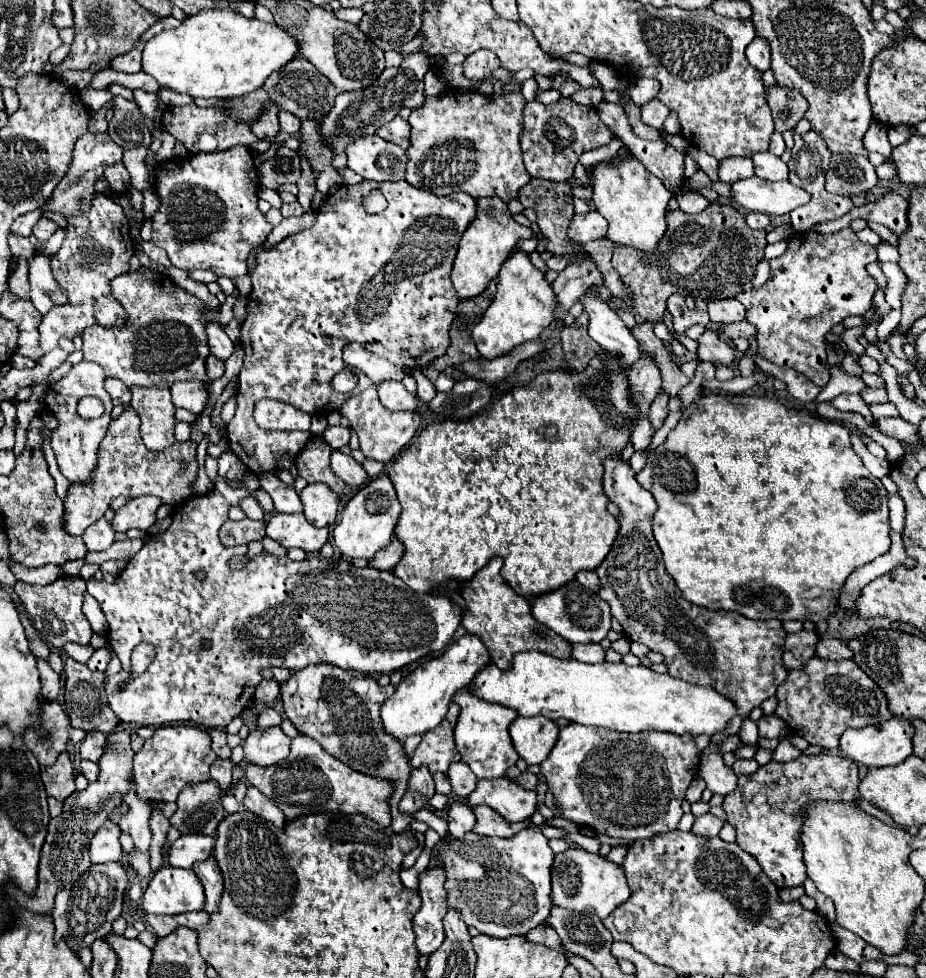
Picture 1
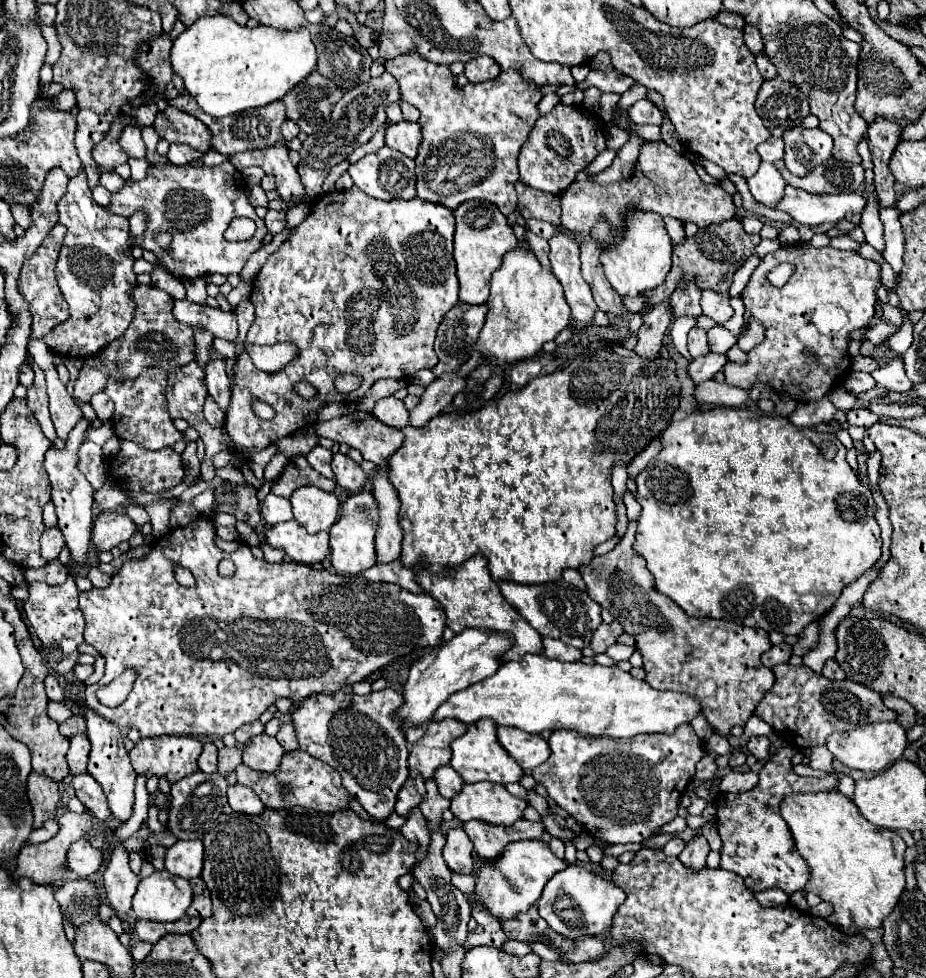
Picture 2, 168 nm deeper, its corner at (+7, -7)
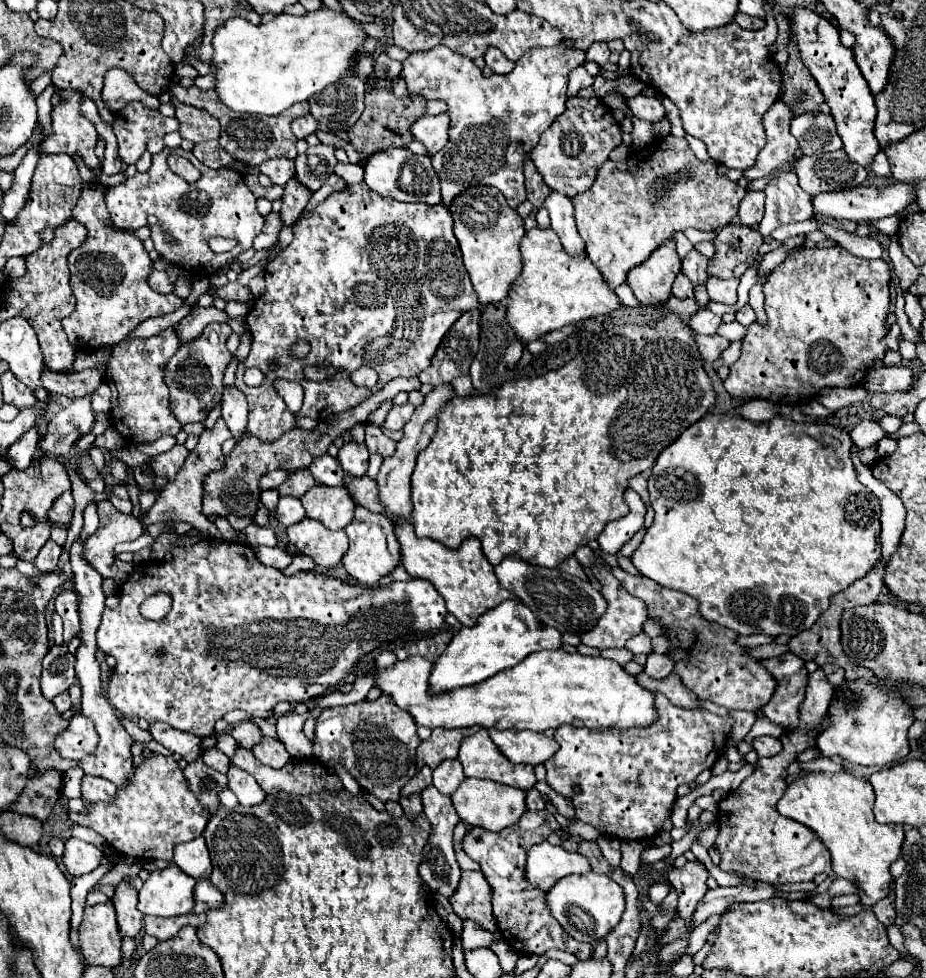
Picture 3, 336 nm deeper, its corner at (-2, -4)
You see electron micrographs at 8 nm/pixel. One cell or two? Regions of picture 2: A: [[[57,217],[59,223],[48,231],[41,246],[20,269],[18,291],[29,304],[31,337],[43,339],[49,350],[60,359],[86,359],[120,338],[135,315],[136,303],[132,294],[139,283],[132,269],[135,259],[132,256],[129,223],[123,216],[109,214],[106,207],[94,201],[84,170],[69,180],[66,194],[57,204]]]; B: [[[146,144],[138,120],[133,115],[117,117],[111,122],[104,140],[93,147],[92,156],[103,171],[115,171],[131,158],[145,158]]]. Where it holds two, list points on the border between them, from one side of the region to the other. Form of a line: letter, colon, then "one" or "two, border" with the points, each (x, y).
A: two, border (58, 223), (66, 230), (54, 273), (68, 306), (68, 317), (43, 339)
B: two, border (139, 127), (134, 125), (127, 126), (119, 134), (118, 143), (128, 157)

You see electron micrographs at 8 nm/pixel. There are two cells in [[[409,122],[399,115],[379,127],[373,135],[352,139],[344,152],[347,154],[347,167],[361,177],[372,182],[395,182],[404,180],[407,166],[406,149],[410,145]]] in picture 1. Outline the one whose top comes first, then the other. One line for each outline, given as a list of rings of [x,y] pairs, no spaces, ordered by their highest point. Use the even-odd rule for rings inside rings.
[[[397,115],[394,119],[379,127],[376,135],[406,150],[410,145],[410,130],[409,122]]]
[[[376,134],[352,139],[344,152],[347,154],[347,167],[364,179],[372,182],[404,180],[406,150]]]

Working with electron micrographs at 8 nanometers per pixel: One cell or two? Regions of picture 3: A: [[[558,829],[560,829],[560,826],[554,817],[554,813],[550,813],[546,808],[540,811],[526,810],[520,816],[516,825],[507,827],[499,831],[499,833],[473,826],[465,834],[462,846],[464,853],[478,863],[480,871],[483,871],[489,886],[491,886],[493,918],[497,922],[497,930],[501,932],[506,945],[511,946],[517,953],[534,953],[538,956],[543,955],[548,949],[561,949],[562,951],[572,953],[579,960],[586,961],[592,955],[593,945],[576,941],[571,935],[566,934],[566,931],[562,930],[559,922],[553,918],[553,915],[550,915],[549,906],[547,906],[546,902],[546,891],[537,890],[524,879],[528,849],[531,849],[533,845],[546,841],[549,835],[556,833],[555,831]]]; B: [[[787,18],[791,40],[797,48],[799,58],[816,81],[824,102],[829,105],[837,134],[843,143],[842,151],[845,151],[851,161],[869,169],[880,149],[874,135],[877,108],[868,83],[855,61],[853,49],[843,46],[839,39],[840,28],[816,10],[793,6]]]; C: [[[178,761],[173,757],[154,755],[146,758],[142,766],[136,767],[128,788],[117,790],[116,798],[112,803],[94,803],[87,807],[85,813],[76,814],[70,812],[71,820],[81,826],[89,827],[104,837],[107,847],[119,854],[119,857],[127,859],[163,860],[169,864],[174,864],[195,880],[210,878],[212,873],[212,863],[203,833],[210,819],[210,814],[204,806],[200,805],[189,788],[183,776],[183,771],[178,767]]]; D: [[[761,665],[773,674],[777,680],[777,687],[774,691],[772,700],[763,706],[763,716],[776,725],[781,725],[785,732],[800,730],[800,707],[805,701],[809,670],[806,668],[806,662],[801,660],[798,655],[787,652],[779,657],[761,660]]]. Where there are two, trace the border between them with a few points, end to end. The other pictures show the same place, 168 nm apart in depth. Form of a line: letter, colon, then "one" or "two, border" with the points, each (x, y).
A: one
B: one
C: two, border (202, 834), (181, 842), (174, 848), (174, 863)
D: one

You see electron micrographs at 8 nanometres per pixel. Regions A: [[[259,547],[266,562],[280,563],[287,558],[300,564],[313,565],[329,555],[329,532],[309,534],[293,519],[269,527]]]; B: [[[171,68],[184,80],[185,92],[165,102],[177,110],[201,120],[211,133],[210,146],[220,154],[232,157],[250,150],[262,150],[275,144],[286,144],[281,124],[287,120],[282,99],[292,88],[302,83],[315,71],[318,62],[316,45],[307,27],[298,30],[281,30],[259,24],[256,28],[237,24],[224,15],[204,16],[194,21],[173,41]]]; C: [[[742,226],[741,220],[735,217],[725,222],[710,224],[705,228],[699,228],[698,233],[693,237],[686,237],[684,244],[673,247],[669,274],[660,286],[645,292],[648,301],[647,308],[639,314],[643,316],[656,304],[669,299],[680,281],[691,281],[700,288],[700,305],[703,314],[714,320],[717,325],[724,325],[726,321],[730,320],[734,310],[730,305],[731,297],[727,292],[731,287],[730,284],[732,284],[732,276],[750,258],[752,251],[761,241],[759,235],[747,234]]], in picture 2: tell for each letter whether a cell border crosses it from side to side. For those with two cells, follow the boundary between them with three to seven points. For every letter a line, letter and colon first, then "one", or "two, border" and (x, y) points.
A: two, border (264, 539), (268, 544), (281, 549), (286, 557)
B: two, border (184, 92), (206, 113), (214, 117), (243, 112), (278, 99), (280, 101)
C: two, border (700, 290), (708, 288), (726, 293)

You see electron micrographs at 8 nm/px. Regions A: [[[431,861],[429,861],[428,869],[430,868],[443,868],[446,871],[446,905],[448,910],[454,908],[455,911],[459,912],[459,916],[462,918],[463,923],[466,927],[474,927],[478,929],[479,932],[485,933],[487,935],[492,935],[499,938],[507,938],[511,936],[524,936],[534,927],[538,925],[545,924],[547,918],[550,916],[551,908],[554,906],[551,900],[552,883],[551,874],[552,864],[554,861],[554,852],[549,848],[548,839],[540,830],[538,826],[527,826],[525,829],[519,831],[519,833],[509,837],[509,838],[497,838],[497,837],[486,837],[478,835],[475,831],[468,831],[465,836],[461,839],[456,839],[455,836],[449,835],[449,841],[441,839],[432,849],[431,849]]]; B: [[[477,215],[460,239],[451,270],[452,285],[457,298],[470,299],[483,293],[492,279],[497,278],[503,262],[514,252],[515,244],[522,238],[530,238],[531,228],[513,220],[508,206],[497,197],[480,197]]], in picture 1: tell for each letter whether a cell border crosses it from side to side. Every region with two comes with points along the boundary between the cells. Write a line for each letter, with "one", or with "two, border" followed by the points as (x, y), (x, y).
A: one
B: one

